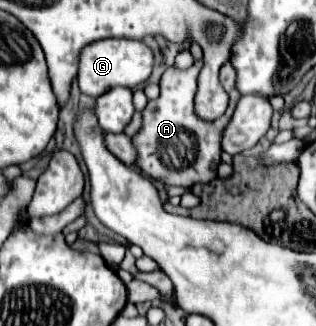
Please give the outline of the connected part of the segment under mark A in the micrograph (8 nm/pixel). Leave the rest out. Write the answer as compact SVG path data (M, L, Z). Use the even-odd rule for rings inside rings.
M197 60L189 70L169 68L161 78L161 94L149 100L143 110L143 124L139 132L131 138L135 146L135 166L153 180L161 180L165 186L181 186L189 190L193 184L207 184L217 178L217 166L221 162L221 140L223 132L233 116L233 110L241 98L235 86L235 70L229 62L223 64L219 80L229 94L227 112L215 122L203 122L193 112L195 84L203 68L203 60Z

